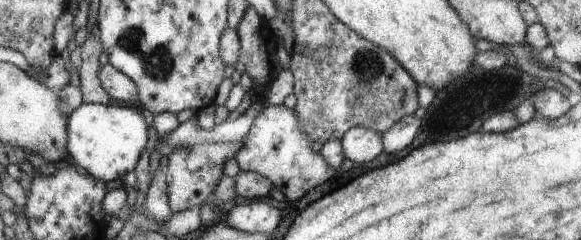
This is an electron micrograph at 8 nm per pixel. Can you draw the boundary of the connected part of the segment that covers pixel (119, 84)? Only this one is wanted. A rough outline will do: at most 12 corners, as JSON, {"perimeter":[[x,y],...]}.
{"perimeter":[[102,66],[99,79],[115,102],[139,103],[140,90],[125,73]]}

